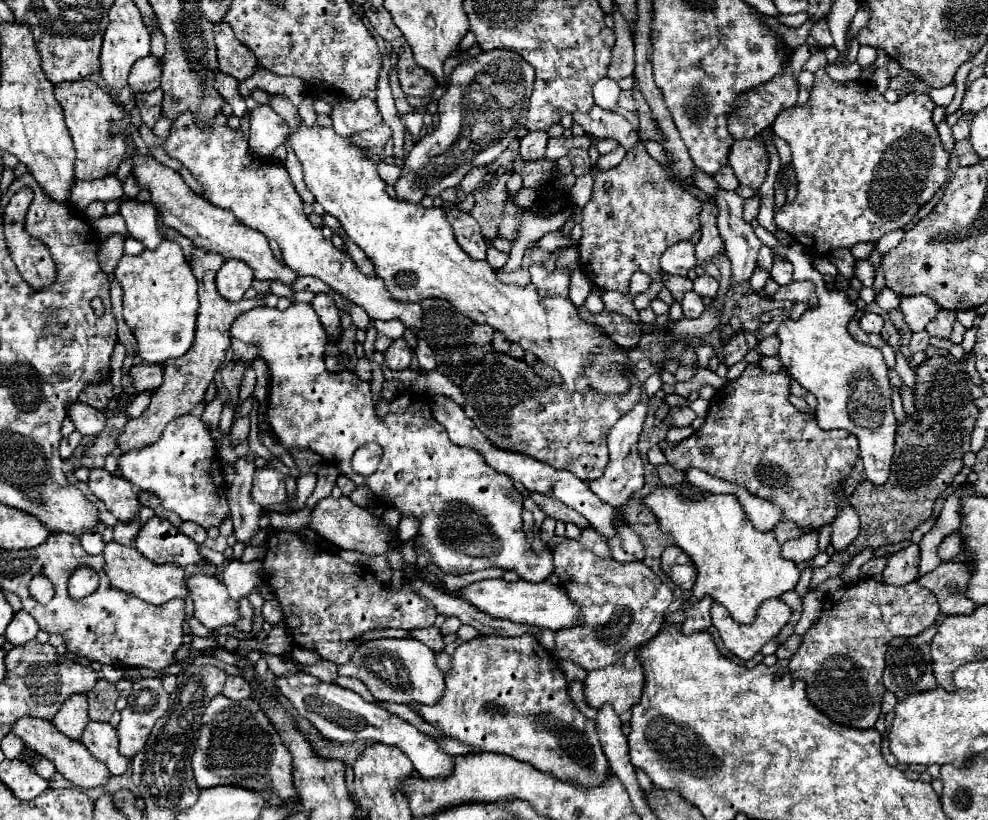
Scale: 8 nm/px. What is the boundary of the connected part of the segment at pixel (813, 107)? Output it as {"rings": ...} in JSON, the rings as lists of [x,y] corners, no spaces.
{"rings":[[[825,68],[815,72],[815,82],[813,82],[813,90],[809,100],[803,106],[793,106],[787,108],[785,112],[777,114],[775,120],[775,136],[783,138],[789,146],[791,146],[791,154],[793,154],[793,164],[795,164],[795,172],[797,172],[797,198],[793,204],[785,204],[777,214],[775,214],[775,224],[777,228],[787,230],[795,240],[799,240],[805,248],[809,248],[809,252],[817,254],[817,256],[825,256],[825,252],[833,250],[833,248],[851,248],[857,242],[877,242],[885,232],[897,230],[897,228],[905,228],[907,224],[913,222],[917,210],[929,202],[933,198],[933,194],[945,184],[947,180],[947,166],[949,166],[949,152],[943,148],[943,142],[939,138],[939,132],[931,120],[933,114],[933,100],[927,94],[907,94],[901,96],[901,100],[897,100],[895,104],[887,102],[883,98],[883,94],[877,92],[877,88],[869,82],[869,80],[851,80],[851,82],[835,82]]]}

